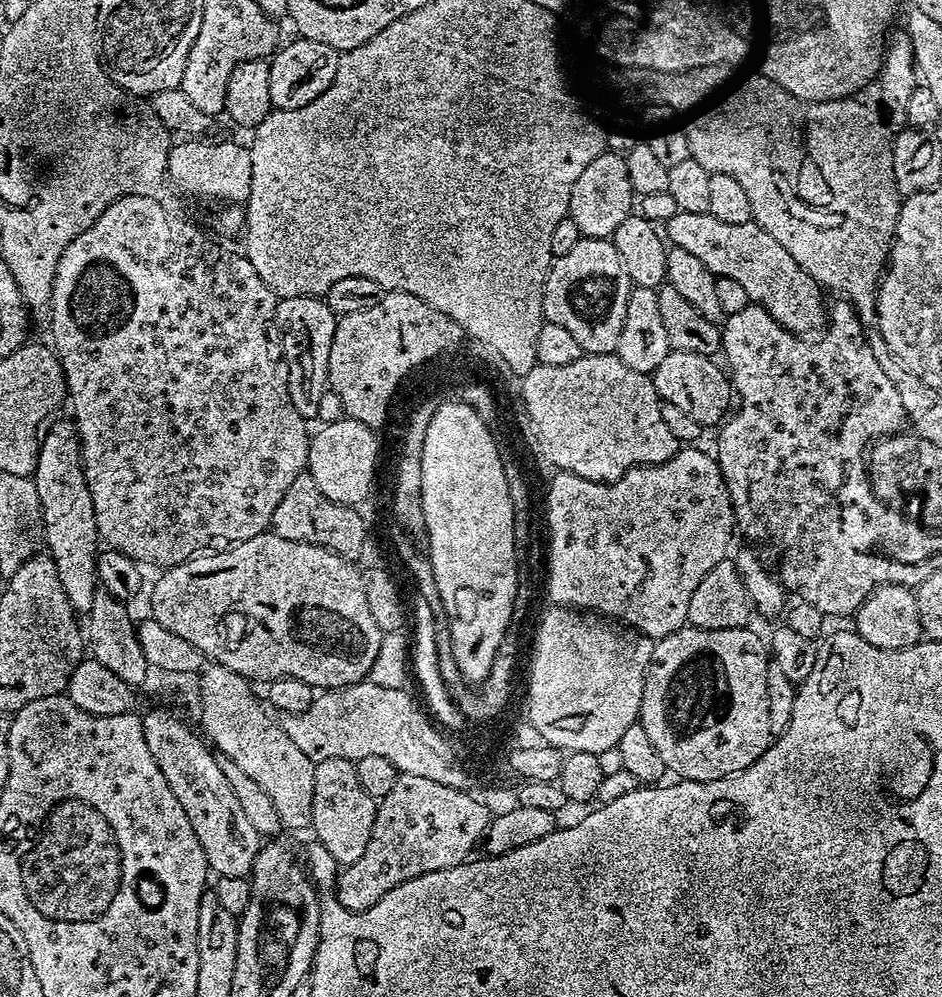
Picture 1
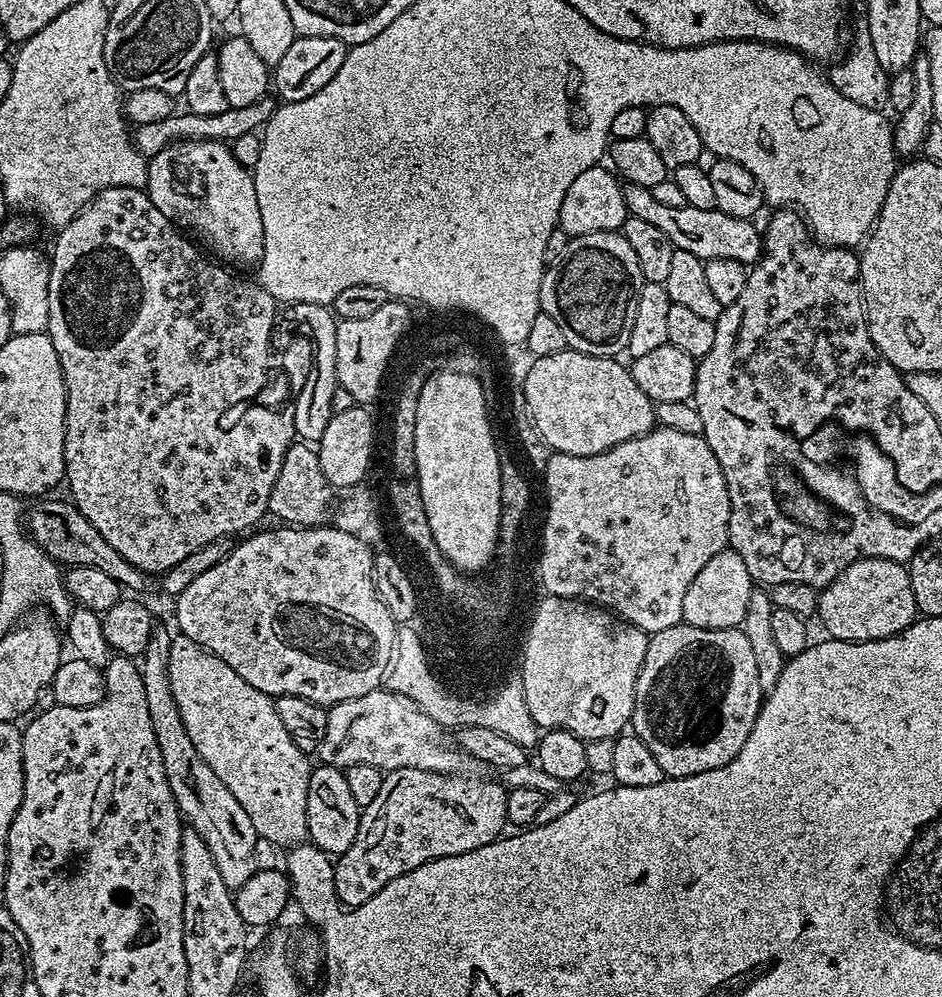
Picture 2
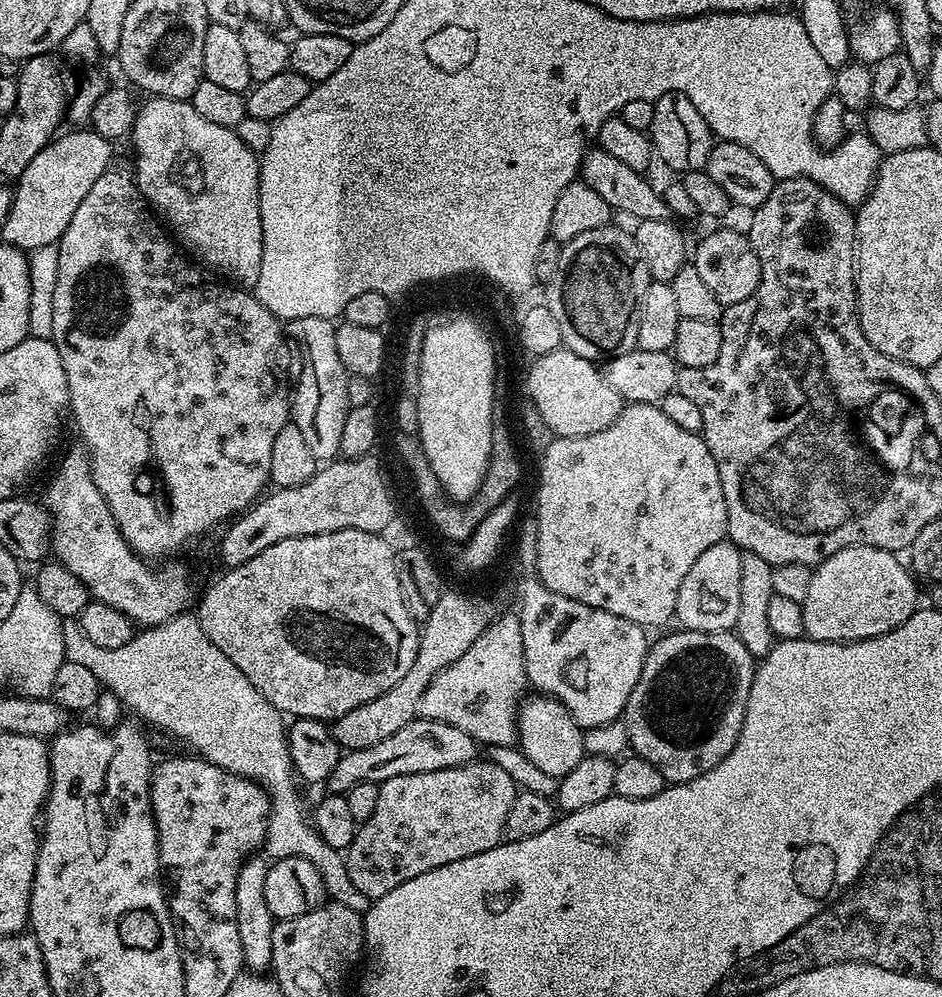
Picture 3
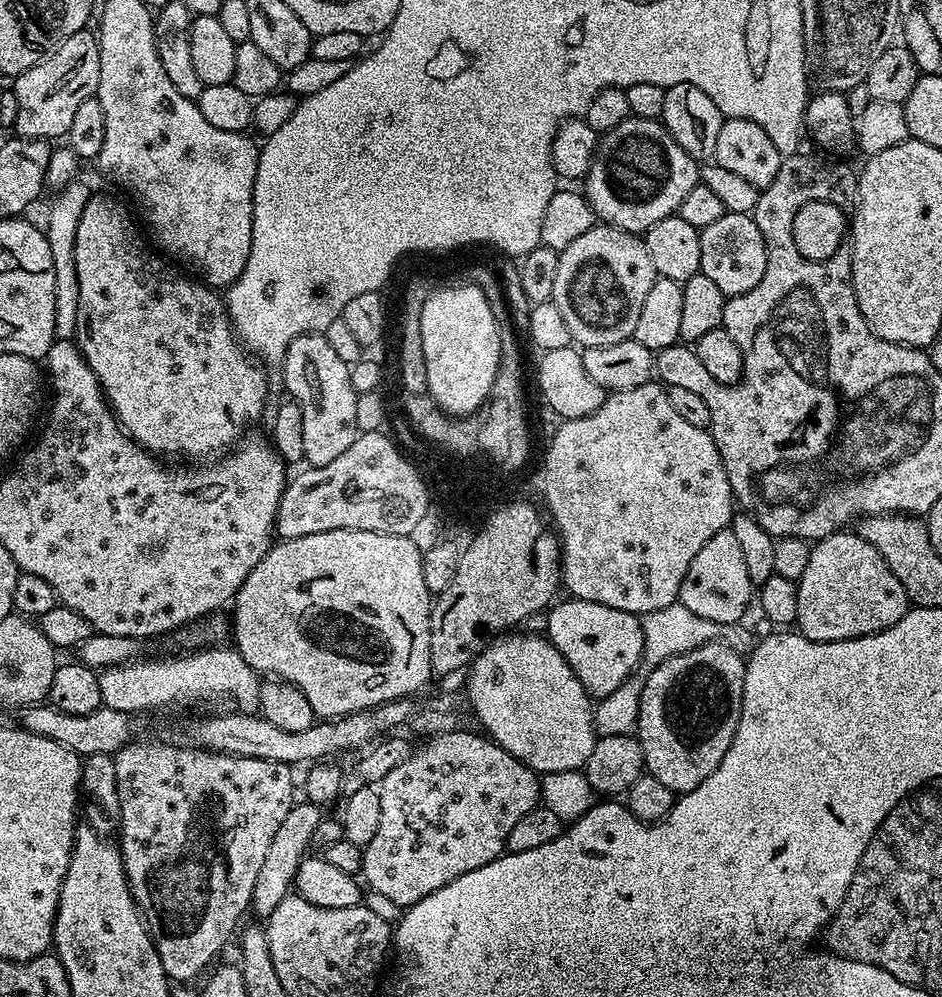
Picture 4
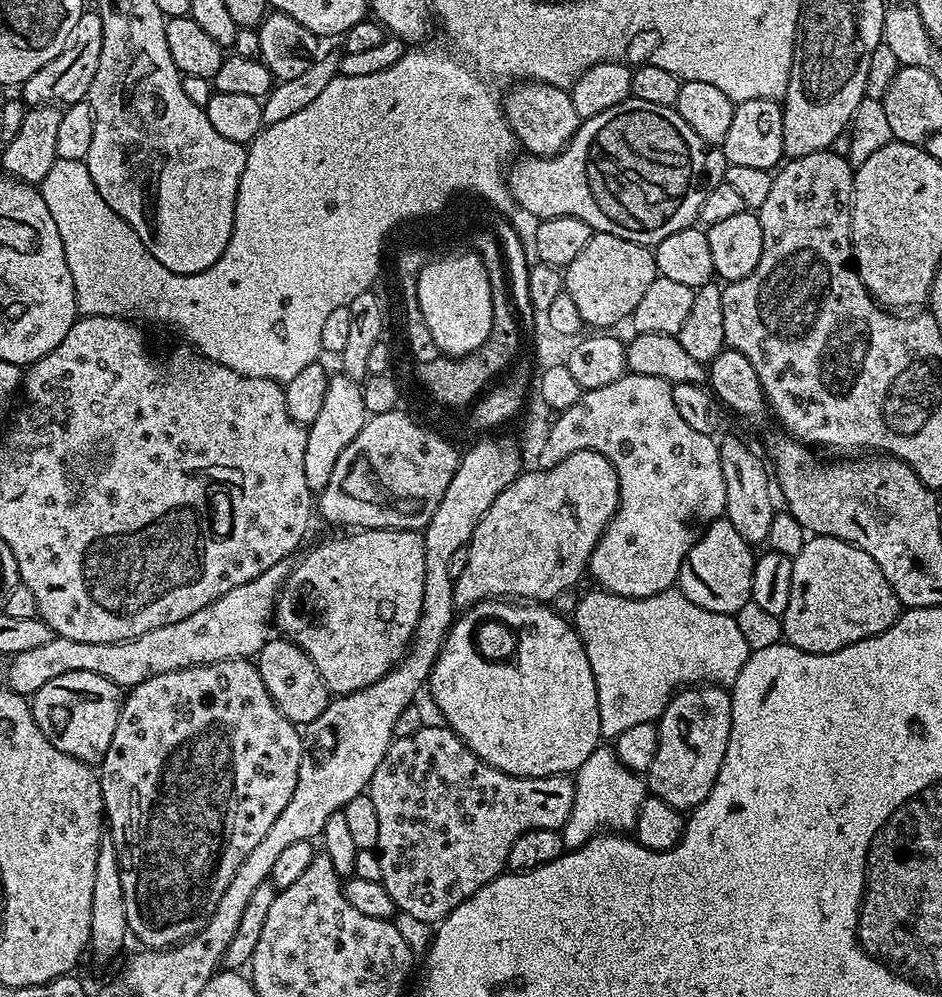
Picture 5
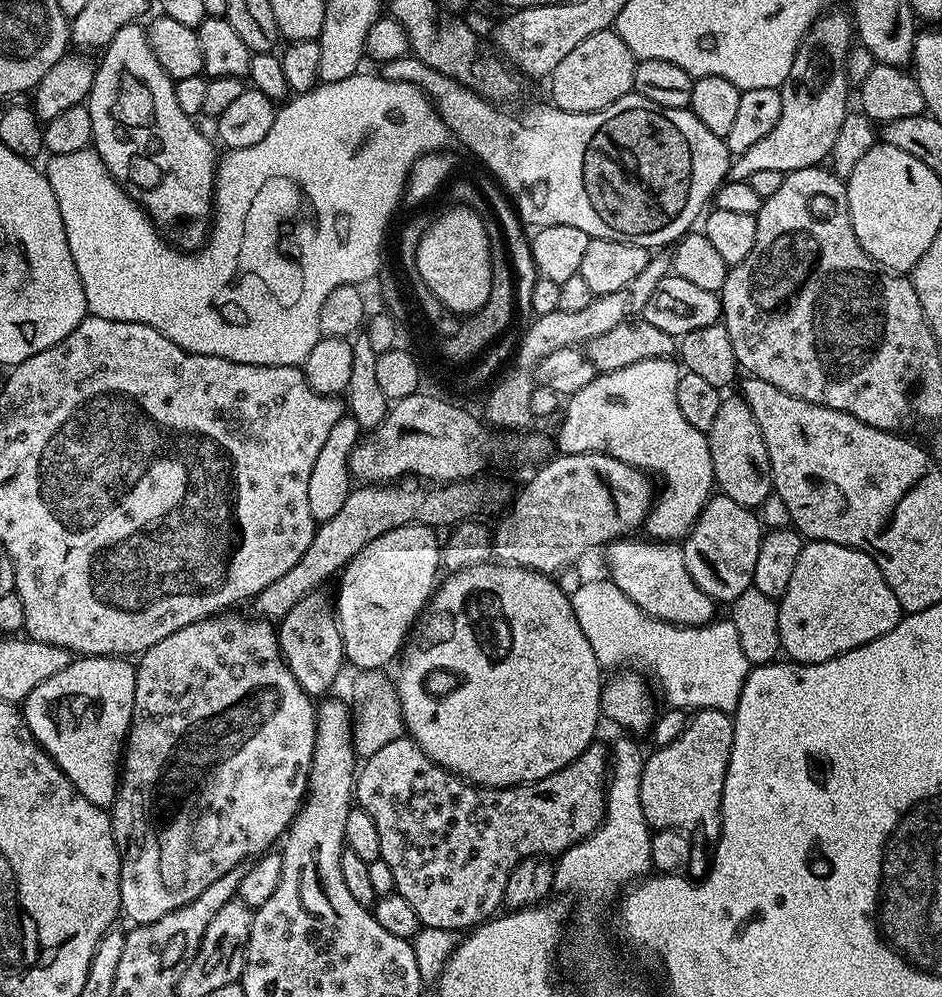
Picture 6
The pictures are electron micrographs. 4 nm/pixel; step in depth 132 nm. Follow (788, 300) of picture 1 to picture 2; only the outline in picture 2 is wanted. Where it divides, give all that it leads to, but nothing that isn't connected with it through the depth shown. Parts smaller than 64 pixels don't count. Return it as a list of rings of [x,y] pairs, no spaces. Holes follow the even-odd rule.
[[[633,184],[625,187],[624,197],[629,216],[652,223],[656,229],[662,230],[662,234],[666,234],[666,238],[670,238],[673,248],[690,250],[690,254],[698,254],[700,260],[730,258],[742,265],[751,266],[762,255],[762,232],[759,227],[755,228],[752,225],[751,219],[734,218],[730,214],[721,212],[719,208],[694,210],[689,207],[662,206],[662,202],[655,200],[650,188]]]

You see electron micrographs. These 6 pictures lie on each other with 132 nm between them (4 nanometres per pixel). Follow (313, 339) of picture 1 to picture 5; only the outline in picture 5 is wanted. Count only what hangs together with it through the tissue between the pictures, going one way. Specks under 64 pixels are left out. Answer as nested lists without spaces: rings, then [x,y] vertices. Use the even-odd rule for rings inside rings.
[[[343,374],[333,375],[326,386],[326,399],[322,401],[322,411],[312,424],[307,425],[306,431],[306,486],[310,486],[313,494],[318,494],[330,482],[330,474],[334,474],[334,466],[338,458],[368,421],[370,413],[364,405],[364,390],[357,381]]]

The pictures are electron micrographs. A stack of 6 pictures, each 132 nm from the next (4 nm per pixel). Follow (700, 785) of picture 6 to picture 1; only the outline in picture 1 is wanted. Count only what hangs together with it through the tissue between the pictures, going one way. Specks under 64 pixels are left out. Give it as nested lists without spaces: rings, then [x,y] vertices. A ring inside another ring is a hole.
[[[685,626],[670,633],[669,636],[659,637],[653,643],[656,644],[653,648],[651,645],[650,655],[647,657],[644,669],[644,682],[640,685],[638,722],[642,726],[642,730],[646,730],[646,735],[650,738],[654,750],[658,750],[658,758],[662,758],[665,769],[669,773],[673,772],[673,777],[681,780],[717,780],[726,774],[742,770],[747,764],[751,764],[754,753],[761,747],[760,739],[764,736],[764,704],[766,705],[764,675],[768,671],[768,664],[765,641],[761,637],[759,640],[750,629],[751,627],[748,626],[743,628],[693,628]]]

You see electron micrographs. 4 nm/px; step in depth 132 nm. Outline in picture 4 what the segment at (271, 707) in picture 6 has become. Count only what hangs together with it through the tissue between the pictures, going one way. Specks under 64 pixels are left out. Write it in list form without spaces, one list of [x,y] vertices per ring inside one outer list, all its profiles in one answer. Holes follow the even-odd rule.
[[[159,738],[139,740],[127,744],[114,756],[117,768],[118,797],[121,803],[118,847],[124,857],[124,873],[128,875],[128,885],[132,896],[140,908],[140,914],[144,918],[144,925],[148,927],[148,933],[152,935],[152,941],[158,950],[158,958],[162,958],[162,970],[166,970],[169,981],[196,979],[199,981],[205,975],[204,967],[227,946],[232,931],[234,931],[234,936],[237,929],[241,927],[240,919],[243,918],[244,911],[246,913],[249,911],[254,894],[254,882],[258,882],[258,870],[265,861],[266,852],[270,847],[270,842],[273,841],[274,834],[278,831],[278,826],[281,826],[282,820],[286,818],[286,814],[290,813],[294,805],[292,795],[298,792],[298,784],[297,781],[296,784],[292,781],[293,769],[282,762],[270,762],[262,758],[246,756],[230,756],[227,752],[209,752],[205,748],[181,746],[179,743],[165,742]]]

